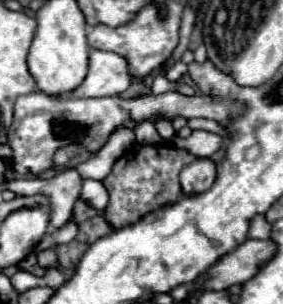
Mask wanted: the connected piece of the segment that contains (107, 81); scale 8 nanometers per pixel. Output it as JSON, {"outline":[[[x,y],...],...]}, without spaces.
{"outline":[[[90,51],[88,57],[88,73],[84,77],[84,81],[72,91],[74,97],[80,99],[88,99],[88,97],[112,97],[112,95],[120,95],[128,89],[132,79],[128,79],[128,69],[124,67],[124,59],[120,59],[120,55],[112,55],[110,51]]]}

